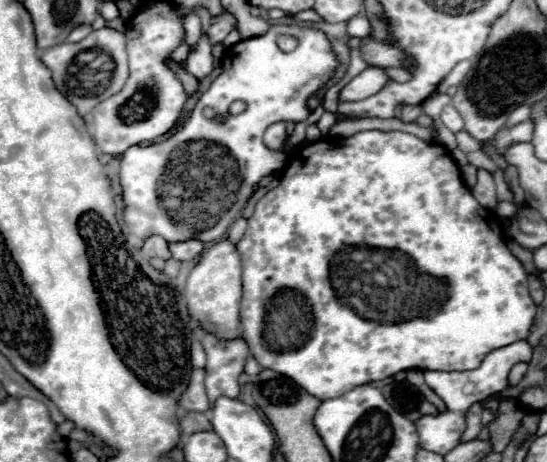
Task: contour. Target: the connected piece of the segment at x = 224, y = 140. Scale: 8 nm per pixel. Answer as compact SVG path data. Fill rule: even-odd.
M274 24L266 34L254 36L248 40L240 40L234 46L224 50L222 58L222 74L212 82L212 86L200 96L196 108L192 110L186 124L174 132L166 142L154 142L148 146L130 146L120 160L120 184L122 184L122 200L124 200L124 222L128 230L146 240L154 234L162 236L168 242L184 242L184 240L202 240L216 242L220 240L228 226L240 218L242 208L252 196L252 186L260 182L264 176L272 172L282 171L288 159L281 150L273 151L264 146L262 134L264 130L282 120L302 122L310 116L308 98L322 90L326 82L334 76L338 68L336 52L330 46L330 40L322 30L316 28L300 28L288 24ZM276 34L292 34L300 36L296 52L282 52L276 46ZM234 100L246 102L246 110L232 116L230 104ZM204 108L212 108L216 116L224 116L224 124L216 124L214 118L206 118Z

